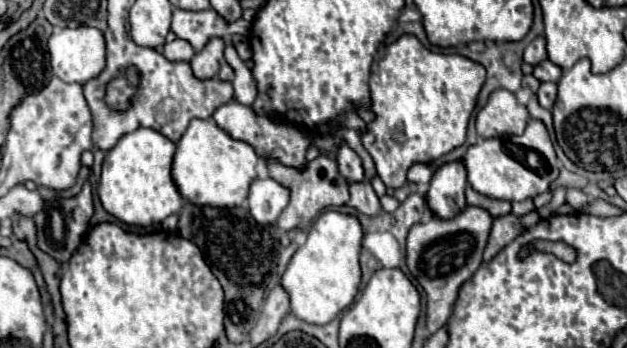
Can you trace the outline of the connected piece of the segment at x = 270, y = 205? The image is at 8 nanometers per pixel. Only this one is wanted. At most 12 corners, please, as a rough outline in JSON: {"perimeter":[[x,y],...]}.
{"perimeter":[[254,180],[248,210],[260,226],[272,226],[288,204],[276,180]]}

